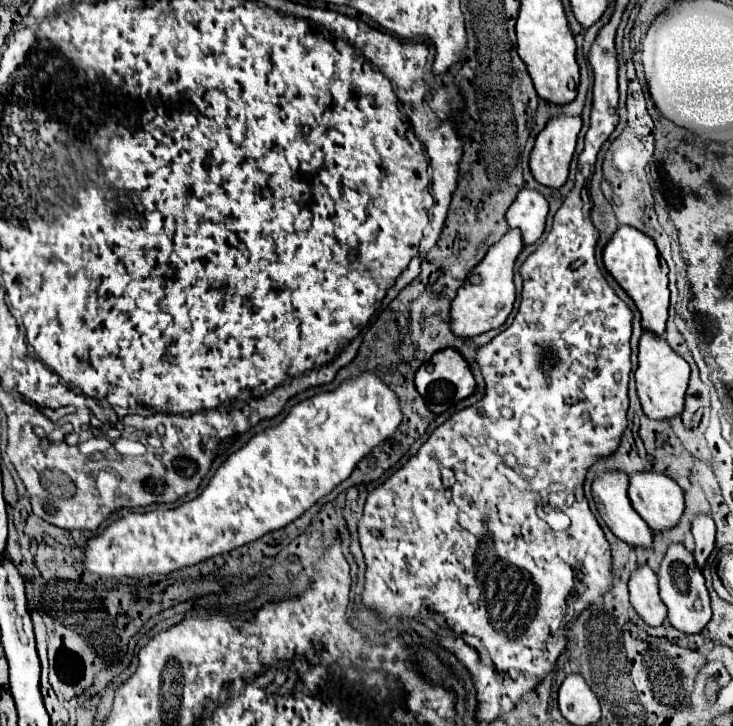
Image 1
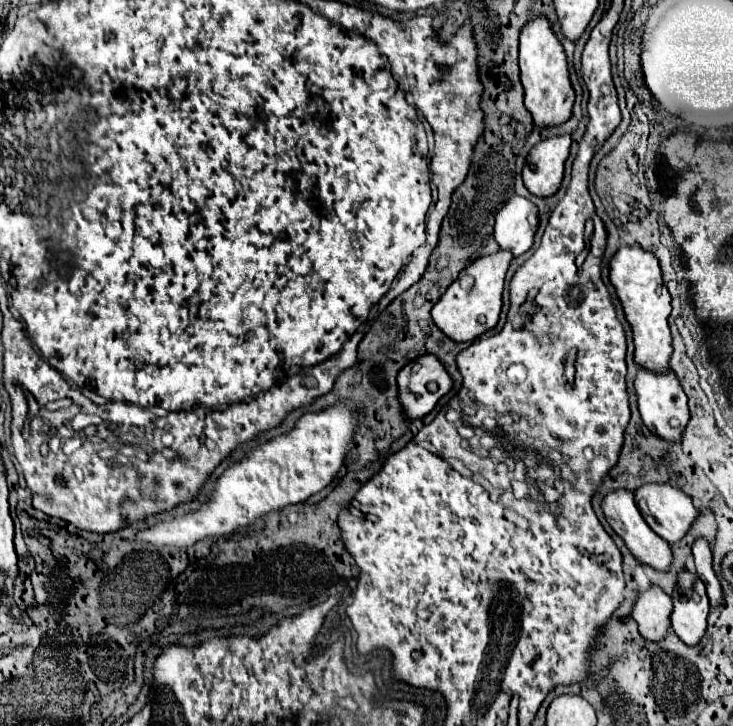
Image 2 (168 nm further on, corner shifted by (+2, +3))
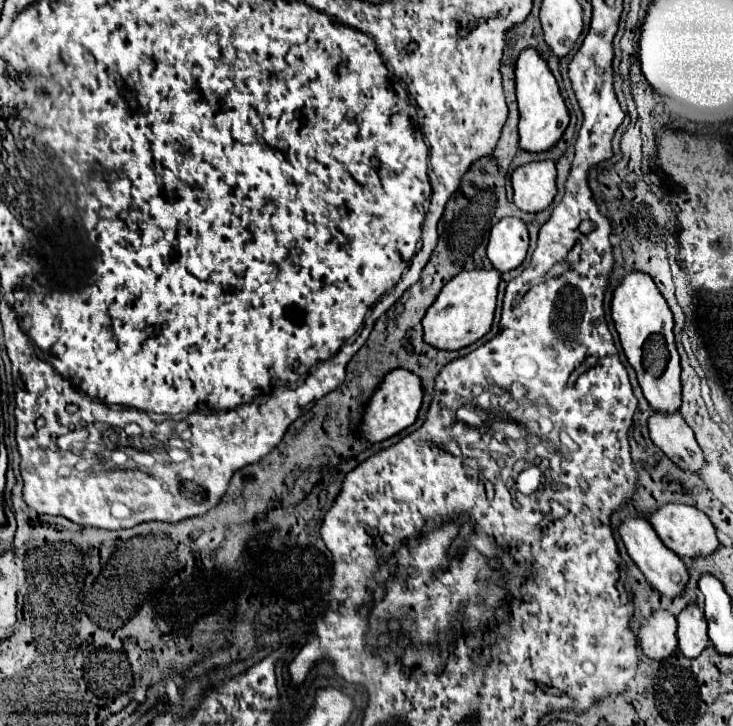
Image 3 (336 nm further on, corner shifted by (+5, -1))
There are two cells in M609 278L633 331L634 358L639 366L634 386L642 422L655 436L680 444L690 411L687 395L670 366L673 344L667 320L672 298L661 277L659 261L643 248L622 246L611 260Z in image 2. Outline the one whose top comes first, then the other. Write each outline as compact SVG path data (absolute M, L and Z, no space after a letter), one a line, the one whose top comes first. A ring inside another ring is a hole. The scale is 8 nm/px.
M622 246L611 260L609 278L633 331L635 362L639 367L656 374L670 373L673 344L667 320L672 310L672 298L661 277L659 261L643 248Z
M639 367L636 376L634 386L642 422L655 436L659 436L667 442L680 444L690 419L690 411L687 395L677 379L675 371L656 374L656 372L650 372L645 370L645 368Z

